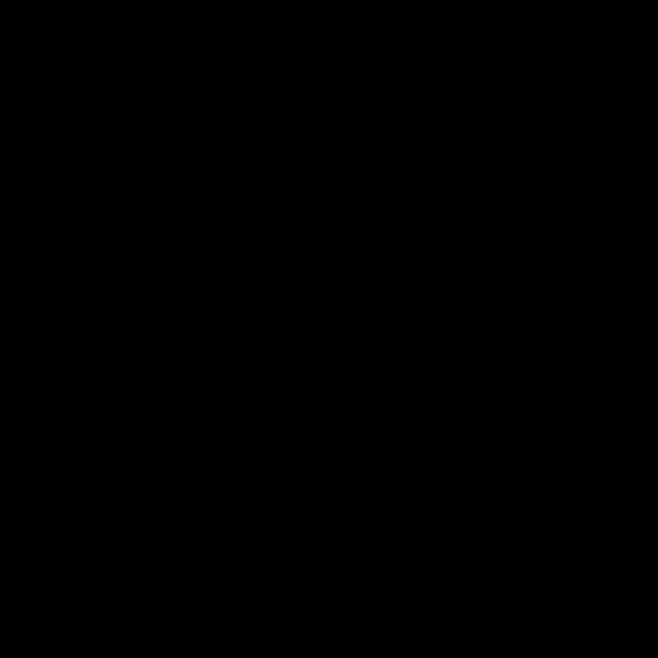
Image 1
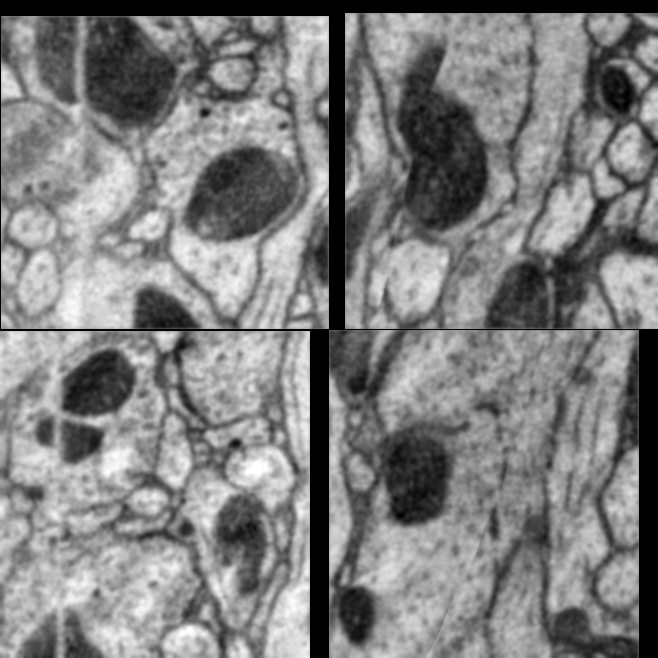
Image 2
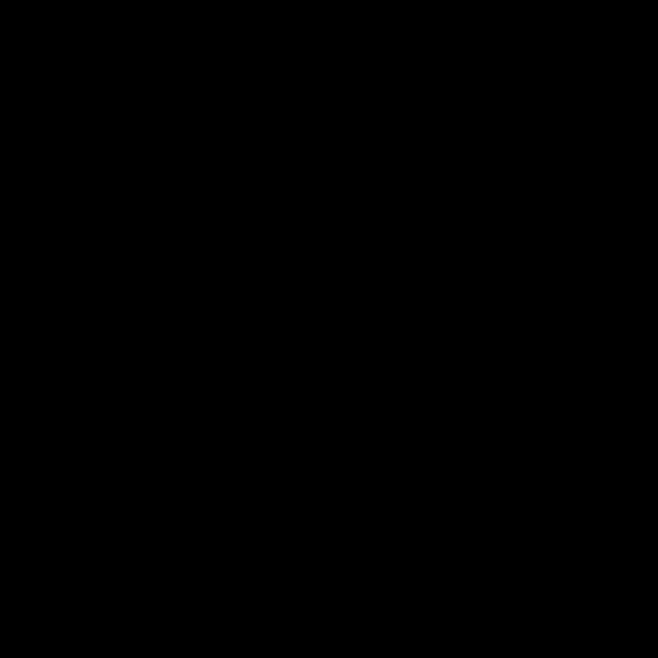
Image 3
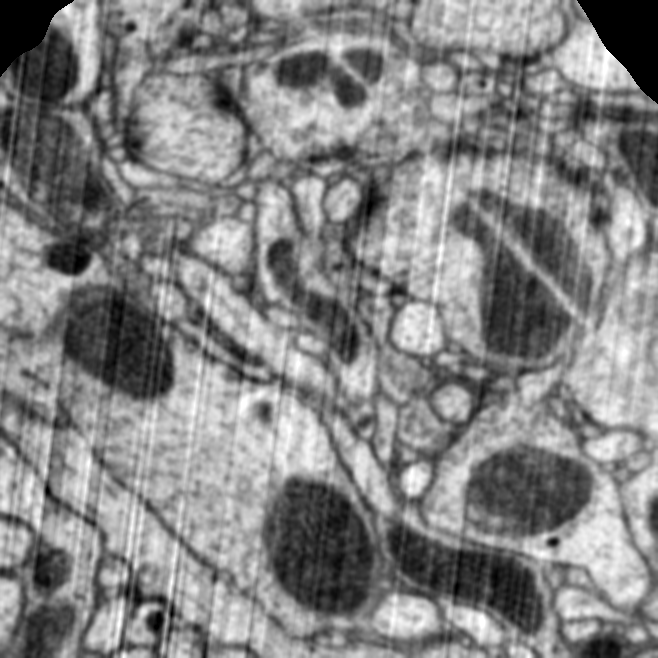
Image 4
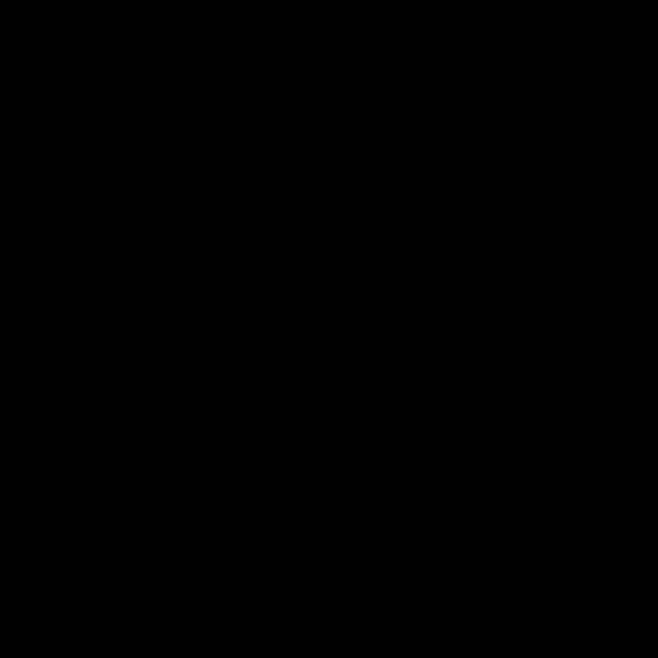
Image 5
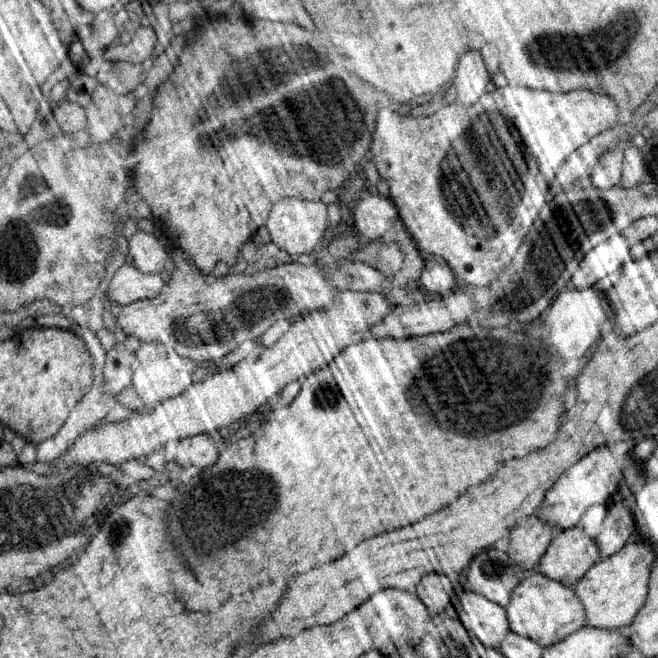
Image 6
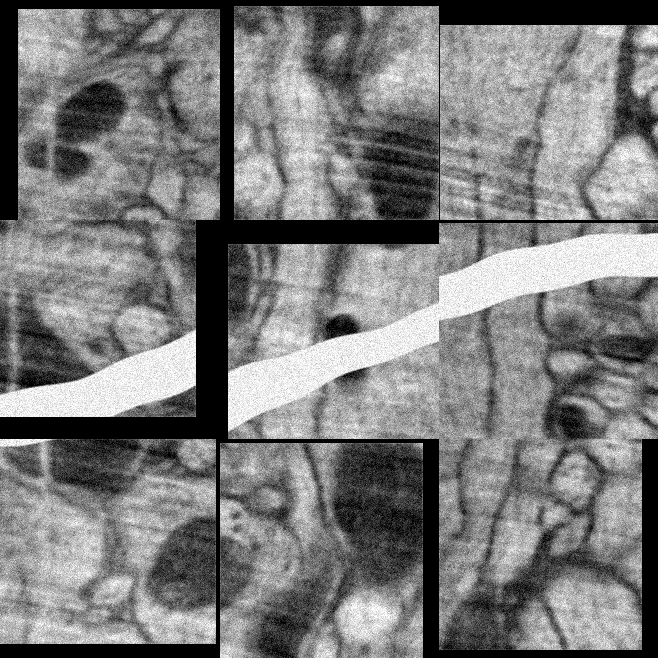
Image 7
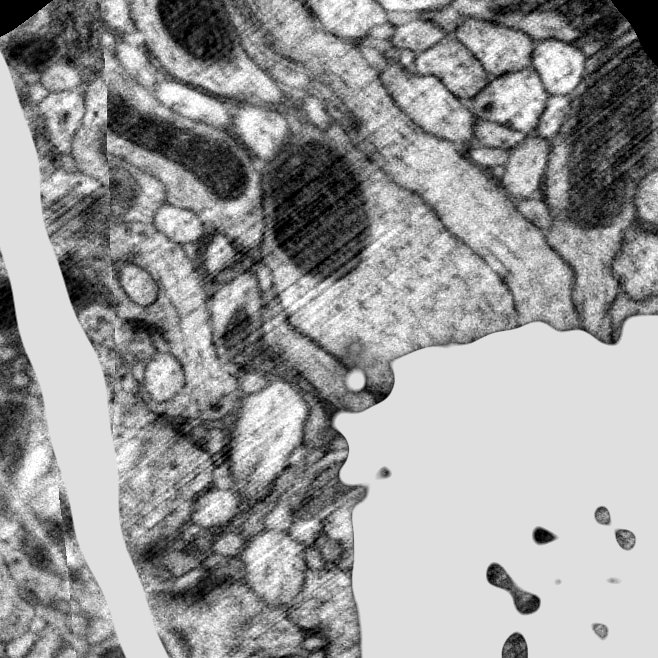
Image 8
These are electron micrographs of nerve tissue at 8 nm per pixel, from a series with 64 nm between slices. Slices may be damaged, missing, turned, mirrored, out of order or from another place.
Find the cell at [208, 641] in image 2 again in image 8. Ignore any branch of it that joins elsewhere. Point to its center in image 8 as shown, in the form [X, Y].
[162, 377]

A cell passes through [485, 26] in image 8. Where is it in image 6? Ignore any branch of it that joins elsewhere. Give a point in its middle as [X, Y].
[612, 592]

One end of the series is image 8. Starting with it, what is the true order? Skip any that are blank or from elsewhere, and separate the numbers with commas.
8, 4, 6, 7, 2

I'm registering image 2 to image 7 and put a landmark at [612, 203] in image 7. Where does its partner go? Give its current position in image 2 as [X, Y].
[624, 517]

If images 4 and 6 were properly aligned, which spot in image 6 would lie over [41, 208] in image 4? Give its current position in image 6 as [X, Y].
[60, 542]

